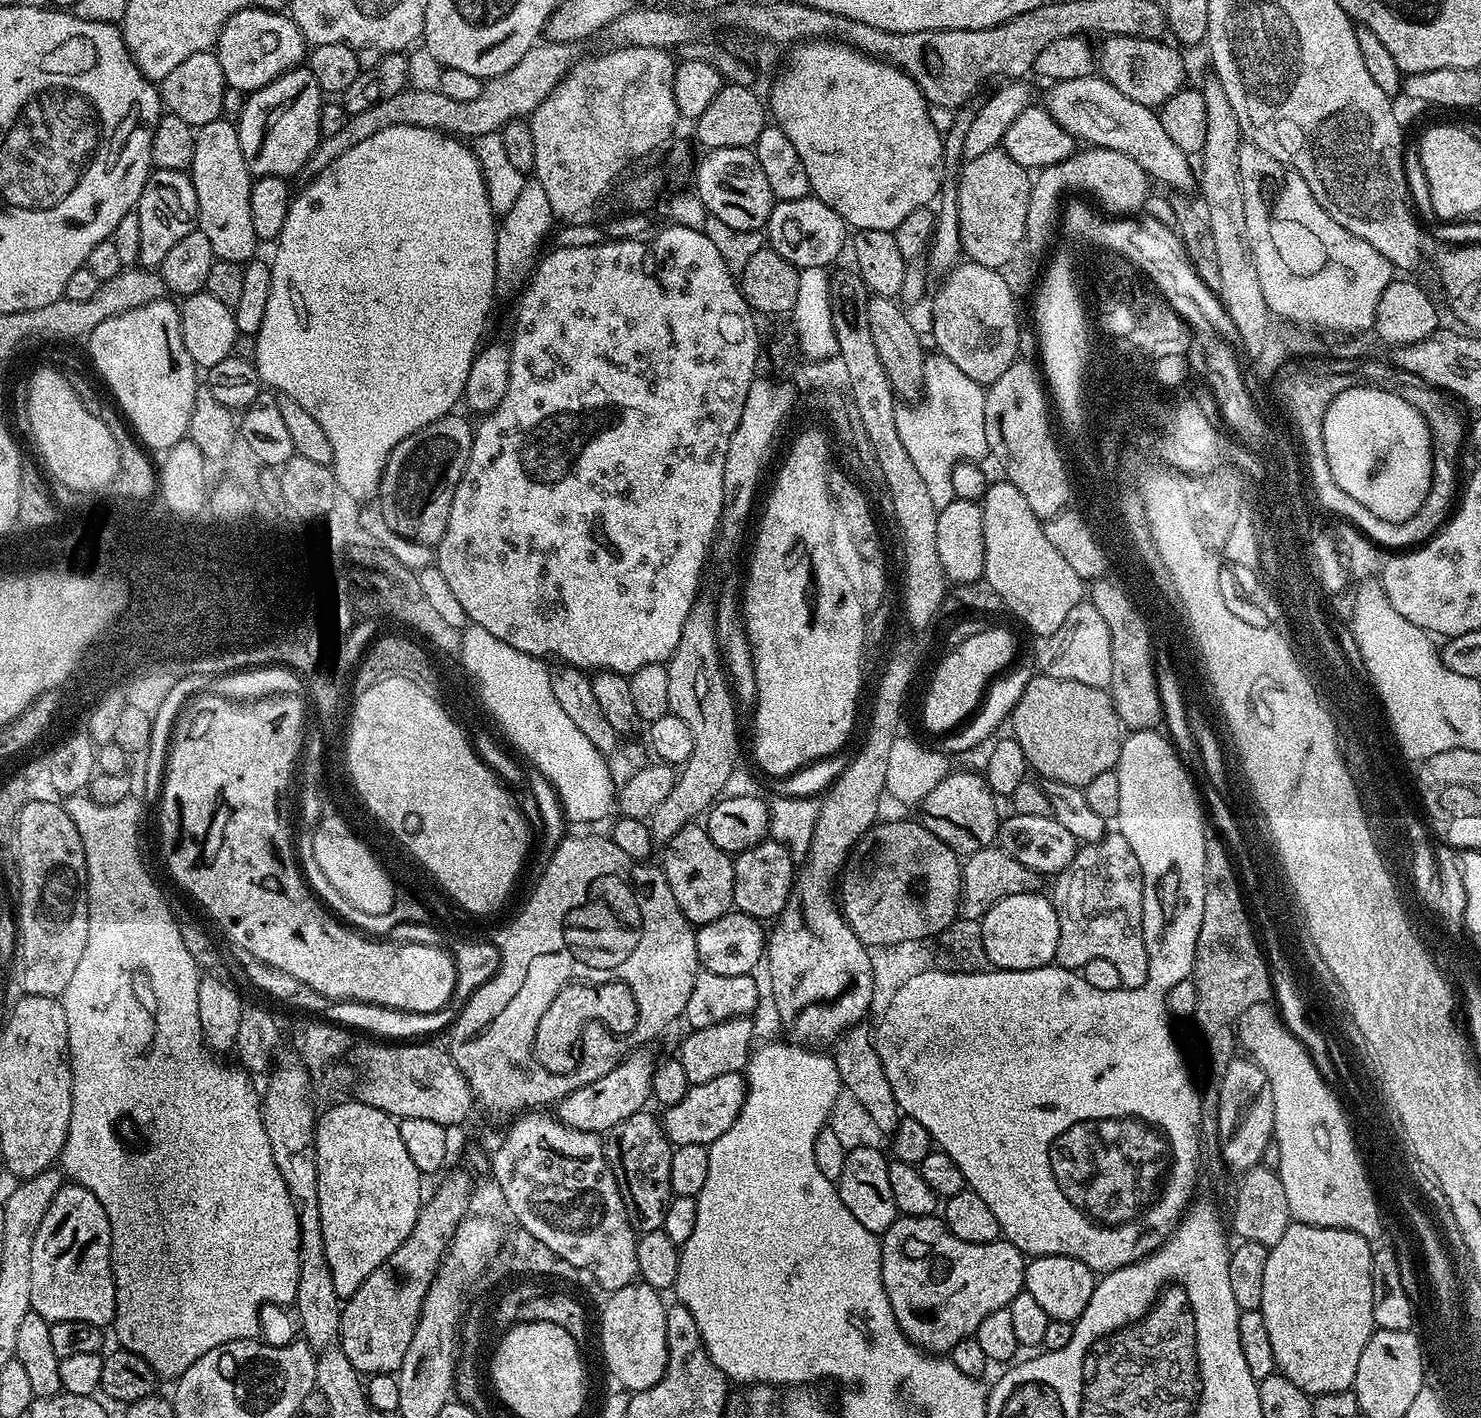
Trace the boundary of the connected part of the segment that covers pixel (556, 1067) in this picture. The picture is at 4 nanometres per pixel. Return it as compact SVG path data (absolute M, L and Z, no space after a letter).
M574 980L558 992L549 1009L542 1014L538 1022L538 1030L533 1044L533 1056L554 1074L566 1074L575 1068L577 1062L576 1049L579 1045L583 1029L592 1022L599 1022L617 1036L631 1035L637 1025L639 1008L633 991L625 983L617 980L608 982L582 984Z

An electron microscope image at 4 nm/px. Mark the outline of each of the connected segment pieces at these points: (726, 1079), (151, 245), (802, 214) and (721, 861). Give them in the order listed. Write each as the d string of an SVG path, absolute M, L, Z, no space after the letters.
M739 1072L721 1074L719 1078L713 1078L710 1082L691 1085L680 1102L663 1109L662 1123L668 1141L674 1146L682 1144L711 1146L715 1140L722 1138L722 1134L726 1134L726 1130L730 1130L730 1126L742 1110L745 1095L746 1080Z
M155 169L149 175L140 201L134 209L138 214L138 227L142 238L139 263L145 268L159 269L170 249L186 234L198 228L198 194L188 172Z
M809 194L798 198L797 200L781 200L772 206L772 213L766 225L766 244L778 254L782 254L782 258L786 258L786 262L790 262L794 267L801 270L811 270L813 268L827 269L828 264L832 264L840 256L840 251L845 251L846 241L849 239L850 229L844 223L844 219L840 217L834 210L830 210L830 206L826 206L826 202L816 199L815 196Z
M693 822L678 830L663 849L664 877L682 910L693 926L709 924L714 918L722 918L733 907L734 860L723 852L710 838L707 827Z

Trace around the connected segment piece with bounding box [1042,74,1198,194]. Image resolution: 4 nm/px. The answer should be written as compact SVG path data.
M1089 74L1082 78L1074 78L1073 80L1058 80L1049 88L1052 89L1045 94L1044 100L1042 100L1043 107L1047 108L1050 115L1054 118L1054 122L1058 122L1058 126L1065 128L1077 141L1085 140L1083 142L1085 145L1118 150L1118 154L1126 154L1126 158L1134 158L1134 162L1138 162L1138 166L1142 166L1142 170L1147 172L1153 181L1161 180L1162 183L1169 184L1170 187L1174 188L1172 190L1175 190L1177 193L1184 194L1189 191L1187 188L1195 189L1197 187L1198 176L1194 171L1194 164L1191 164L1191 162L1188 161L1191 160L1189 153L1183 152L1183 150L1168 137L1166 129L1162 127L1159 115L1157 115L1153 109L1142 106L1142 102L1134 102L1134 98L1126 98L1126 94L1122 94L1122 90L1118 90L1118 86L1114 86L1110 81L1104 79L1104 77L1099 74Z

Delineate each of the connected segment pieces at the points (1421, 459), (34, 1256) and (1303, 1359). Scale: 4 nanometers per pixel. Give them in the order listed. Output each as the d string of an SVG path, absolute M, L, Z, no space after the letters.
M1379 386L1362 387L1364 388L1345 387L1344 391L1339 392L1330 404L1326 406L1324 421L1322 422L1322 438L1324 439L1326 462L1330 462L1330 474L1334 478L1334 482L1338 482L1338 486L1342 490L1346 490L1346 494L1350 494L1350 498L1354 498L1354 502L1358 502L1361 508L1365 508L1370 514L1374 514L1386 522L1401 524L1406 522L1406 518L1410 518L1419 510L1422 502L1426 502L1426 494L1430 490L1430 482L1432 481L1432 432L1428 428L1427 422L1424 421L1423 414L1406 402L1406 399L1400 396L1399 391Z
M75 1182L65 1183L54 1194L38 1234L34 1234L34 1250L30 1250L30 1302L42 1319L90 1322L101 1330L116 1319L116 1279L112 1277L112 1231L102 1202L90 1190Z
M1295 1222L1289 1224L1282 1239L1268 1249L1259 1312L1266 1318L1266 1334L1270 1334L1270 1346L1274 1346L1279 1375L1290 1378L1290 1382L1309 1397L1351 1389L1358 1358L1362 1358L1362 1350L1366 1350L1366 1342L1370 1342L1376 1328L1372 1313L1373 1251L1370 1241L1357 1232Z

